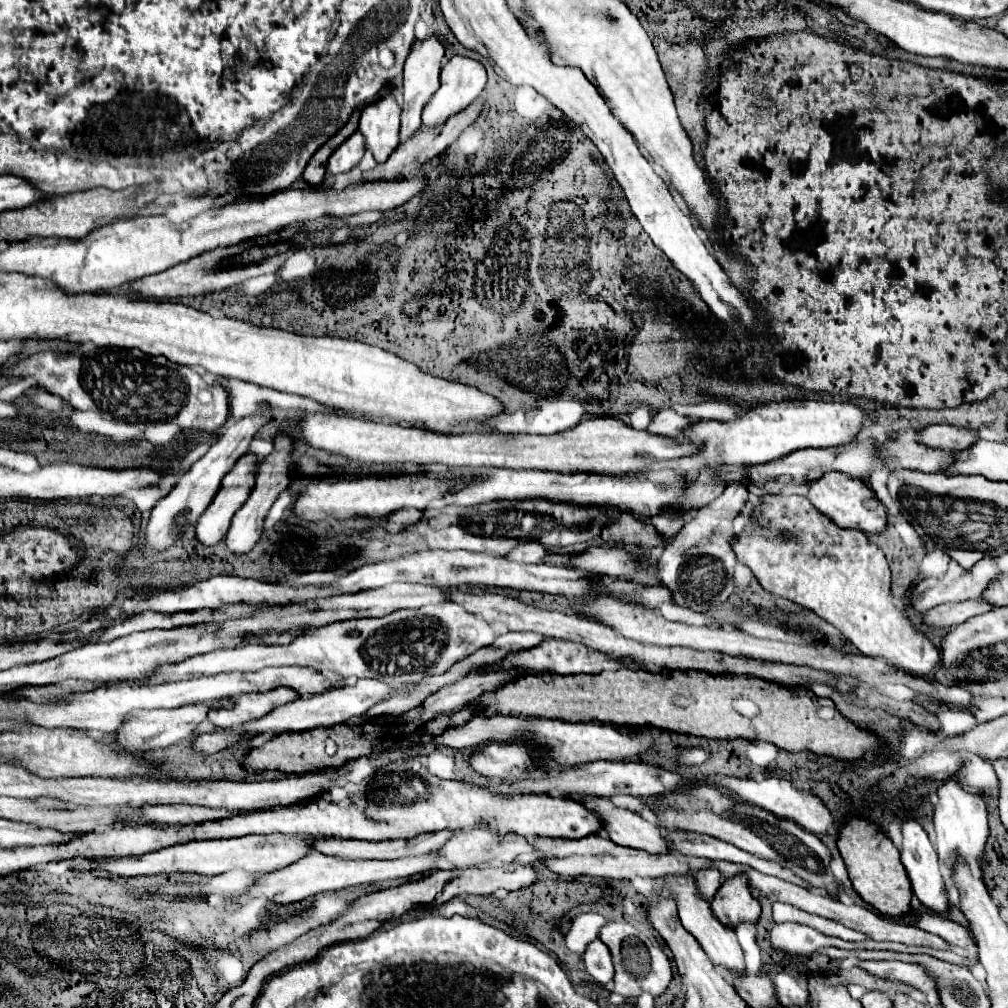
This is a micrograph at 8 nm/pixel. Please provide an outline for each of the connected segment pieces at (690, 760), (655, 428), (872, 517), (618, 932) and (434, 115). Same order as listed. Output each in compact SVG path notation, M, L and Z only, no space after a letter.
M686 749L686 751L682 751L682 753L678 755L678 759L680 759L682 763L686 763L686 765L700 765L700 763L704 763L708 757L710 757L710 753L708 753L708 751L702 751L702 749Z
M660 409L652 417L652 421L646 427L646 431L648 433L660 433L660 435L666 435L666 437L676 437L678 439L682 435L682 429L688 427L690 423L692 423L690 417L680 415L674 409Z
M826 473L826 477L820 477L818 481L814 481L814 485L806 485L806 487L808 487L808 495L806 495L808 501L826 517L830 517L830 521L834 521L836 525L848 529L860 529L868 533L880 533L886 529L886 509L862 481L854 477L846 477L842 473Z
M606 923L600 929L600 941L610 949L612 961L614 961L614 987L612 991L622 997L640 997L642 993L650 993L652 997L660 997L670 979L672 979L672 967L668 957L662 949L654 947L642 933L638 933L630 923Z
M468 57L450 59L440 73L440 89L422 113L422 125L440 125L454 113L472 105L486 85L486 69Z

